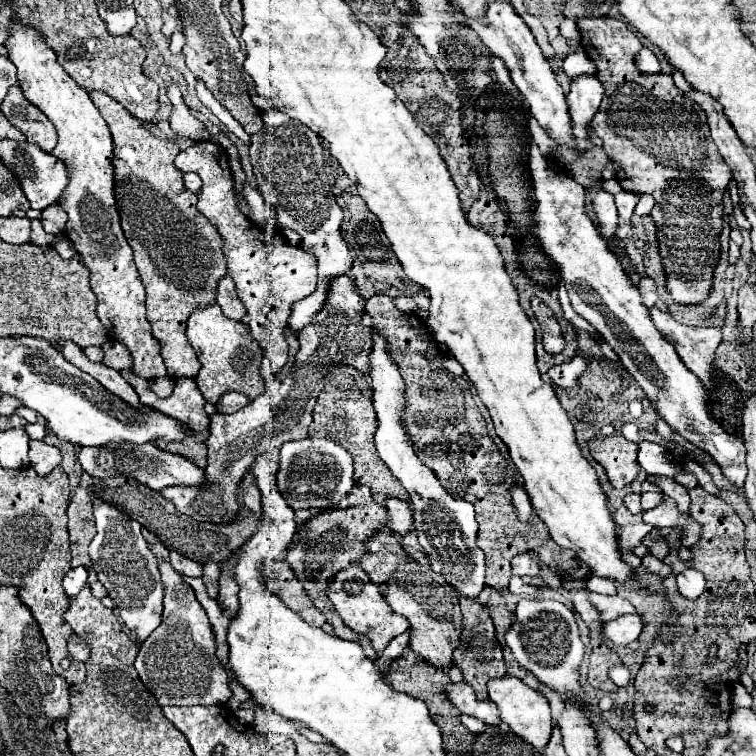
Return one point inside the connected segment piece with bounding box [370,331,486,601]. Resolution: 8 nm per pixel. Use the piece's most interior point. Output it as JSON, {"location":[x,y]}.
{"location":[446,527]}

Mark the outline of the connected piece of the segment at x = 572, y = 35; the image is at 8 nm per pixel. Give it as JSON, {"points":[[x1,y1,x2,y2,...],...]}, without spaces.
{"points":[[564,19,562,23,560,23,560,35,564,37,564,39,580,39,580,33,578,33,578,27,576,27,576,23,574,21,570,21,570,19]]}

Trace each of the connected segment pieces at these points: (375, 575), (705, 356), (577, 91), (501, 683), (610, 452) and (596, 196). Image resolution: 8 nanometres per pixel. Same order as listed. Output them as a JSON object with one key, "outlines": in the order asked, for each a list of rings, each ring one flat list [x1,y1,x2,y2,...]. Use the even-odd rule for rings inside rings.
{"outlines":[[[378,531,364,543,366,555,360,559,360,567,370,575,376,585,384,585,386,577,394,573,400,563,412,561,412,557,400,547,398,537,390,531]],[[652,307,650,317,656,329,670,341,682,359,682,363,700,377,700,381,708,387,714,385,714,351,722,341,720,327,688,327,672,319,668,313]],[[574,77,570,83,570,93,566,97,568,111,572,117,572,139,570,149,578,153,590,151,594,145,590,141,590,123,602,101,602,83,596,77]],[[502,677,502,679,490,681,488,695,490,695,490,701,494,701,498,705,500,719,518,737,522,737,526,743,534,745,536,749,546,747,546,743,550,741,550,735,552,735,552,715,550,715,550,705,548,705,548,699,544,697,544,693,530,689,518,677]],[[622,433,590,439,588,447,592,457,604,467,612,487,622,489,638,477,640,473,640,467,636,461,638,443,628,441]],[[598,181,590,187,590,201,592,201,594,213,596,213,600,235,610,245,614,245,616,227,618,227,618,211,616,211,616,205,614,205,614,195,602,191,602,181]]]}

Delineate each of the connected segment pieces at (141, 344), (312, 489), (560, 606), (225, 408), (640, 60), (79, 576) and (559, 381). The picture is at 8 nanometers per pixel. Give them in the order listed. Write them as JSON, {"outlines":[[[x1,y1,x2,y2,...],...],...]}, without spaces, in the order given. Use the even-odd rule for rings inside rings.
{"outlines":[[[12,23,6,39,8,59,18,69,18,83,24,97,36,105,56,127,58,145,52,155,64,161,68,169,68,185,58,199,60,207,68,213,66,237,74,241,80,257,90,269,90,285,98,297,98,319,116,341,124,343,134,357,134,373,144,379,166,375,160,357,160,345,150,333,144,307,144,285,132,261,132,249,120,229,120,217,114,199,112,175,112,135,96,105,90,101,88,91,78,87,56,61,56,53,46,45,38,29]],[[300,439,284,443,280,449,278,489,286,503,298,509,330,509,336,507,354,487,352,455,330,439]],[[552,599,520,601,516,607,516,623,508,631,506,643,512,649,518,663,524,669,532,671,544,685,552,687,554,691,560,691,562,695,574,689,574,693,578,693,578,697,582,697,584,701,584,689,578,681,578,669,584,657,584,643,580,641,574,613,564,603]],[[230,391,230,393,224,393,218,403,216,403,216,409,220,413,236,413,240,409,244,409,252,399,246,397,244,393,236,393,236,391]],[[642,47,642,49,636,53,636,65,638,65,638,69,642,69,644,73,658,73,658,71,660,71,660,61,658,61,658,57,656,57,648,47]],[[76,567,72,569,66,577,64,577,64,591,70,599,78,597,80,589,86,585,86,579,88,579,88,571,84,567]],[[574,355,574,359,570,359,566,363,560,363,560,365,554,365,548,371,548,377,558,387,574,387,578,377,586,369,586,365,588,365,588,361,582,355]]]}

